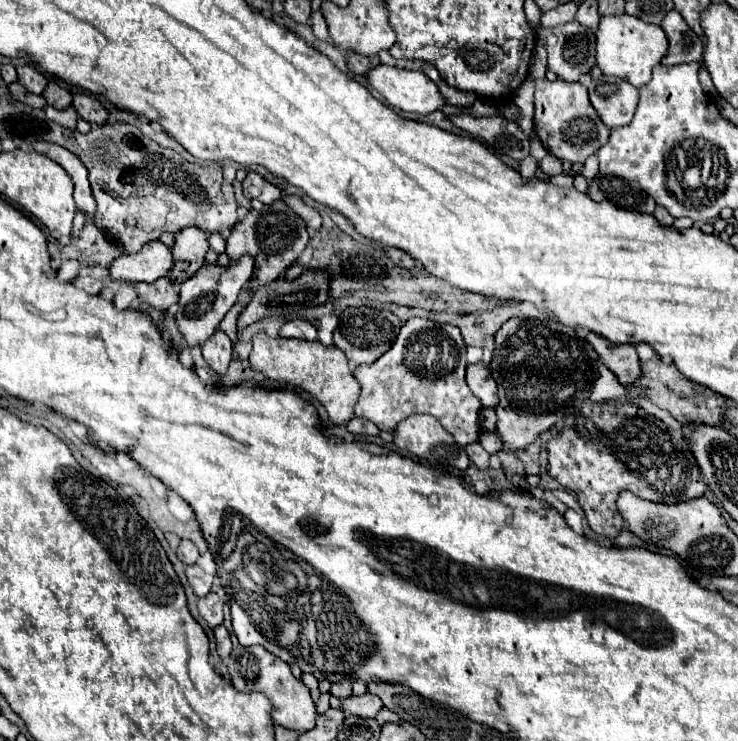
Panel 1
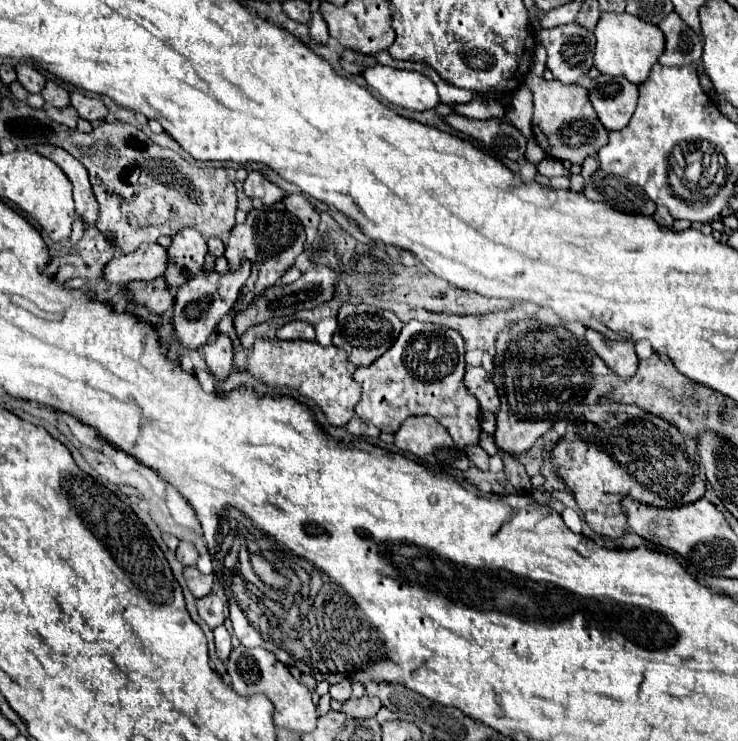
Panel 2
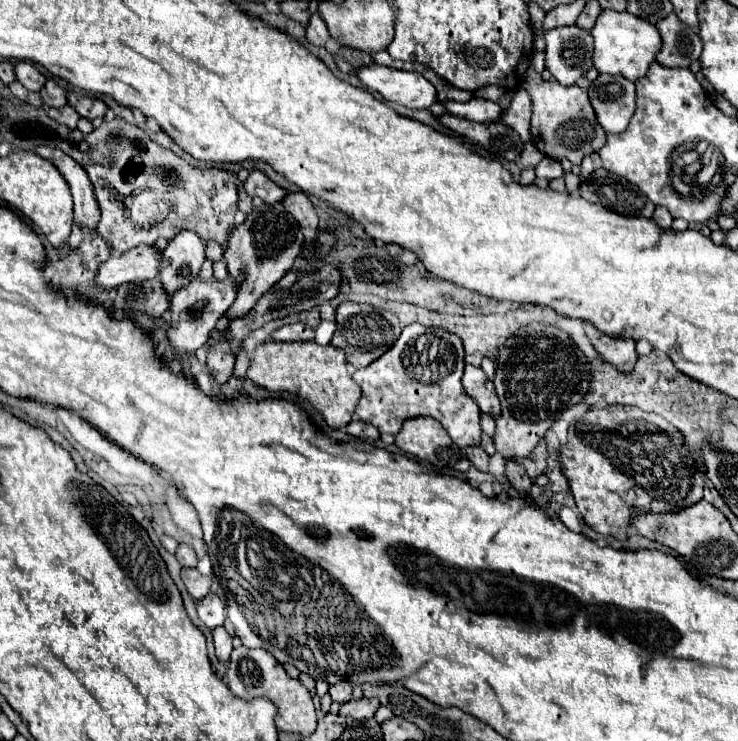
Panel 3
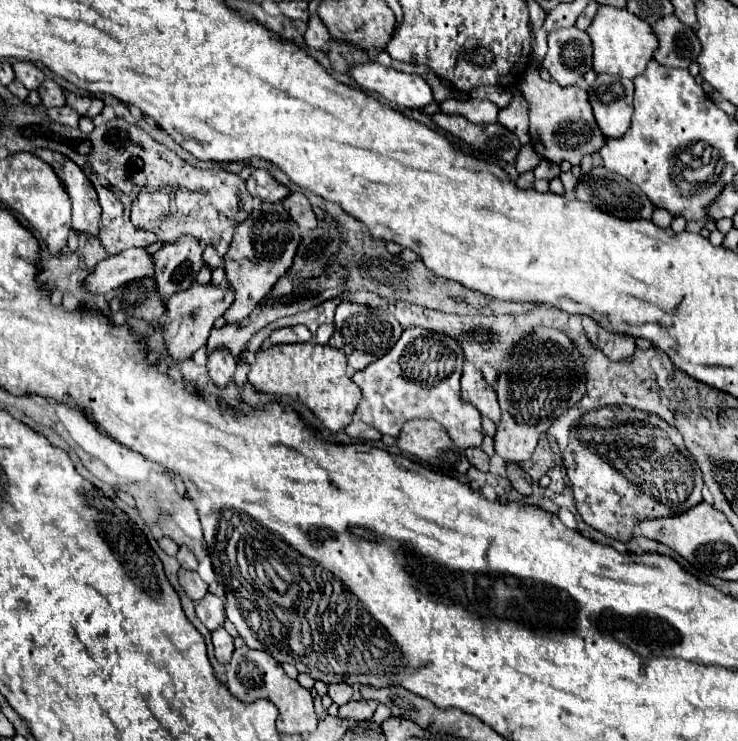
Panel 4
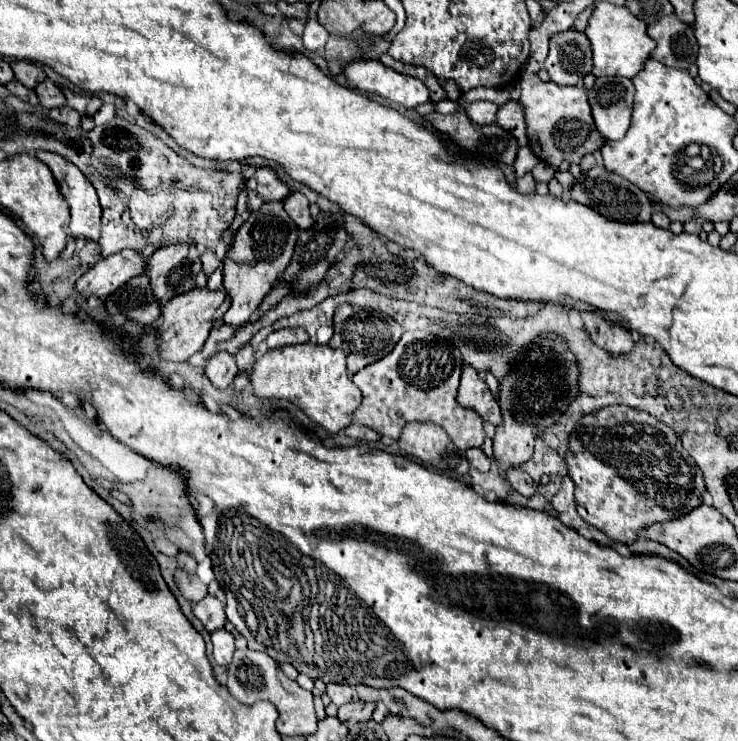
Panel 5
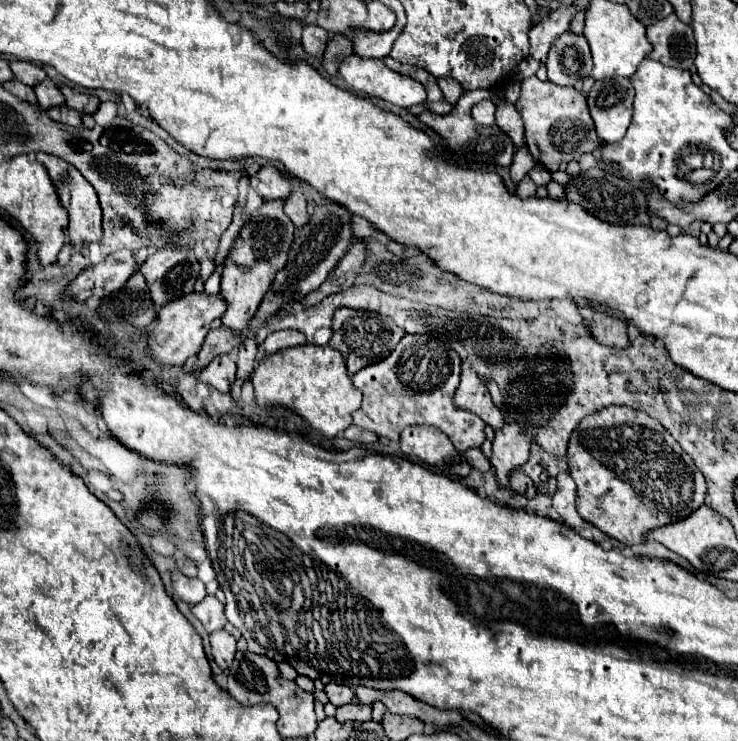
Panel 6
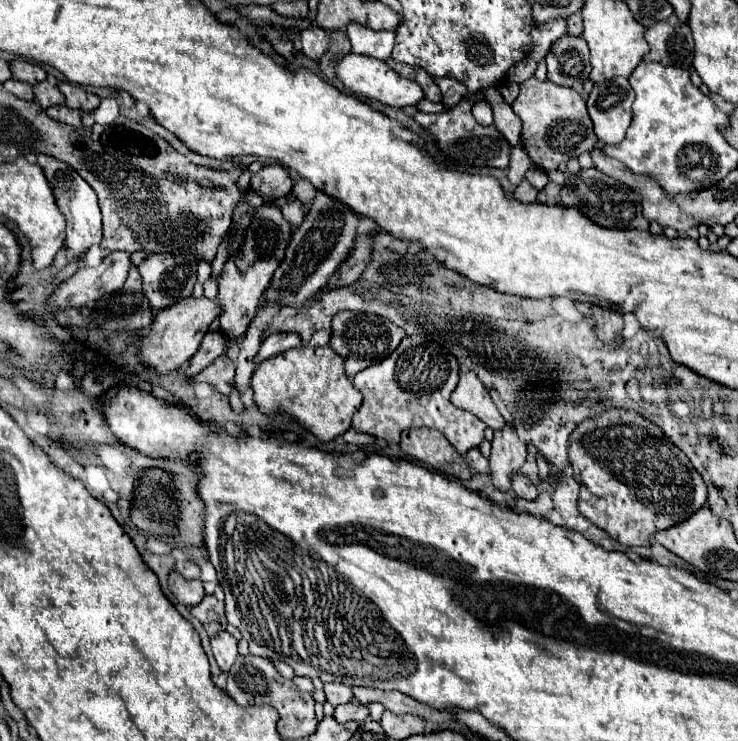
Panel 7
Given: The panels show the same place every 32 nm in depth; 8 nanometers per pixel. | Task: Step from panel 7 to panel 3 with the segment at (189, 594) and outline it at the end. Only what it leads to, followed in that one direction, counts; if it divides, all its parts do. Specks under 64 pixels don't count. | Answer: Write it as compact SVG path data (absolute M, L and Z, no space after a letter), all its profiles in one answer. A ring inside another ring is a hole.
M184 568L182 580L184 580L184 584L186 584L186 588L194 600L202 600L210 592L210 584L212 584L210 578L202 576L196 568Z

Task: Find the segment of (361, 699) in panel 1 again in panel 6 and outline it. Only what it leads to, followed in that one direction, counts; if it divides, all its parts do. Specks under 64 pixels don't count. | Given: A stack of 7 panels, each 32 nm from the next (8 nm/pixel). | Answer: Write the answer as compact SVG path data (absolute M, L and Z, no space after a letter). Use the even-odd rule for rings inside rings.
M350 702L338 708L336 720L340 722L366 722L372 716L372 706L370 704L360 704L360 702Z

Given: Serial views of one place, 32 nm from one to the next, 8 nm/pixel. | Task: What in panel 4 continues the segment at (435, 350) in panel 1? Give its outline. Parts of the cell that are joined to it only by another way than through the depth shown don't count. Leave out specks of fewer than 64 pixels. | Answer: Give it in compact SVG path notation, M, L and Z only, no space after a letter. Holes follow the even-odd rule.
M420 326L406 328L386 356L352 376L362 390L356 418L394 438L400 434L404 422L412 418L432 418L446 428L458 448L480 446L484 438L480 412L460 394L462 366L464 354L456 338Z

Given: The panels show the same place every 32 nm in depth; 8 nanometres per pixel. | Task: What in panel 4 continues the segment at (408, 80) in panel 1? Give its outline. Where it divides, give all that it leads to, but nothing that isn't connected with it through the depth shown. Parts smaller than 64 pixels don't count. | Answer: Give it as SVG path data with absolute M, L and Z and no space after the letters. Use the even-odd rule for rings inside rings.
M368 62L350 68L350 76L358 82L362 90L376 92L388 102L406 108L424 108L430 102L434 102L432 88L418 74L406 74L394 68L380 66L376 62Z

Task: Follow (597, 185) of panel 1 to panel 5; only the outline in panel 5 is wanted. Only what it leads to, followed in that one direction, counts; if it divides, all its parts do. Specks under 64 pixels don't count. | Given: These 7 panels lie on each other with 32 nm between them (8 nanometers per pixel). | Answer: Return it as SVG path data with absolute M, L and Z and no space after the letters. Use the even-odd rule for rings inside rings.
M594 166L590 172L586 172L586 176L580 176L576 180L576 184L572 186L572 200L588 204L590 208L596 208L600 214L614 218L614 220L650 222L650 216L652 216L650 198L636 184L628 182L626 178L614 172L608 172L604 166Z

